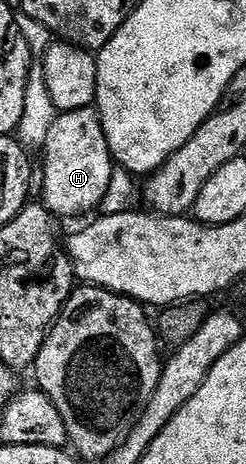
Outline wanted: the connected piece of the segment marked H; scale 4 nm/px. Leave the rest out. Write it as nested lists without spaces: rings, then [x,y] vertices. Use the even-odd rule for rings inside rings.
[[[95,107],[57,113],[49,133],[46,134],[42,155],[42,202],[53,215],[60,218],[78,216],[99,207],[110,186],[116,164],[106,141],[105,130],[102,129],[100,113]]]

